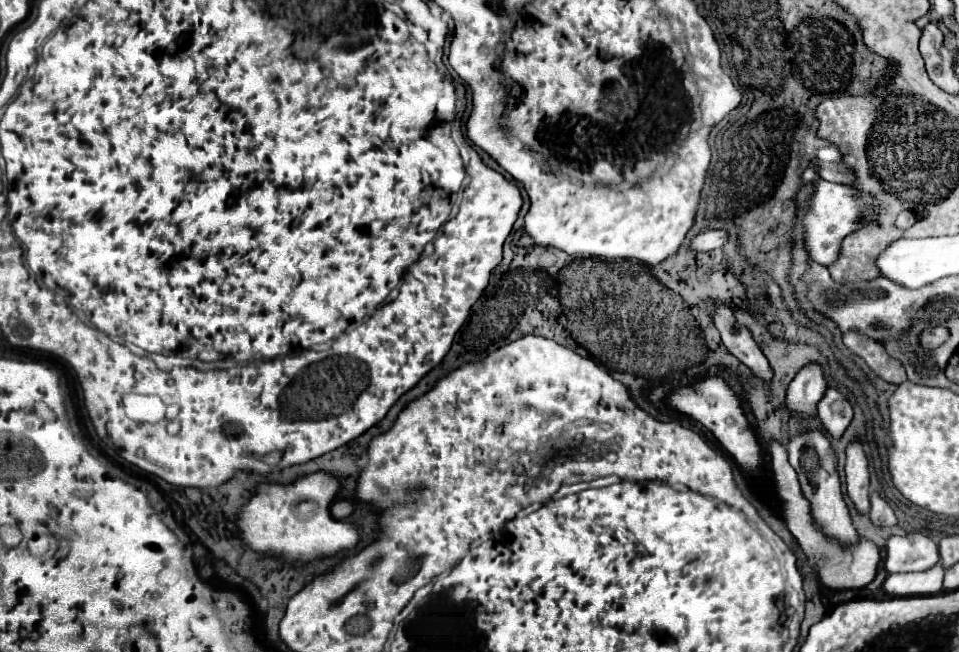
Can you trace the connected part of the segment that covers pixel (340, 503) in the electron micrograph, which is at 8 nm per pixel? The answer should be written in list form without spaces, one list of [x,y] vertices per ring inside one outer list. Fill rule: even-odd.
[[[337,500],[337,502],[333,504],[331,512],[333,512],[335,518],[347,518],[347,516],[353,512],[353,508],[351,508],[351,502],[347,502],[347,500]]]

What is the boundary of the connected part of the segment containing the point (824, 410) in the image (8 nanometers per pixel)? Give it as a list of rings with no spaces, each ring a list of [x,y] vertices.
[[[827,388],[823,400],[819,402],[819,420],[825,432],[837,440],[843,436],[845,428],[851,424],[853,408],[835,388]]]

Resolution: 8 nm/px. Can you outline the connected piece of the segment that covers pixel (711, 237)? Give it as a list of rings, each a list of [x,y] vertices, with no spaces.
[[[715,230],[715,232],[701,232],[697,234],[691,242],[689,248],[693,252],[711,252],[715,248],[721,248],[727,240],[727,234],[723,230]]]

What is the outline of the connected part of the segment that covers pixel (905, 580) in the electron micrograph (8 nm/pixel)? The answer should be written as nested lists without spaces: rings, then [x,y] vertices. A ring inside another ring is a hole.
[[[937,564],[925,574],[891,574],[887,576],[883,588],[891,598],[909,598],[909,596],[935,596],[943,588],[943,566]]]

